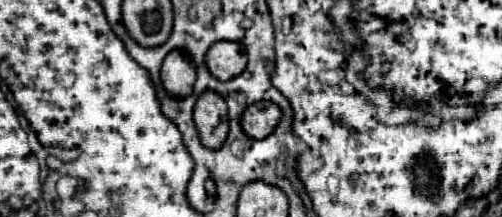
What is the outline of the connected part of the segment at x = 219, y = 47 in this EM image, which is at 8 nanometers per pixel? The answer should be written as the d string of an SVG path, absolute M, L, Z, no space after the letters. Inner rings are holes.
M216 42L206 52L206 66L210 74L222 82L242 74L246 62L246 52L238 42Z

